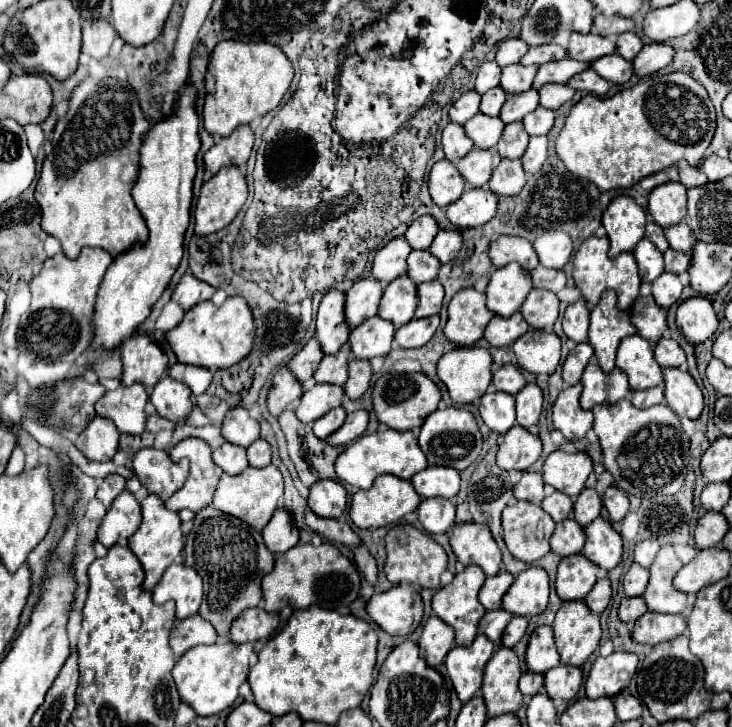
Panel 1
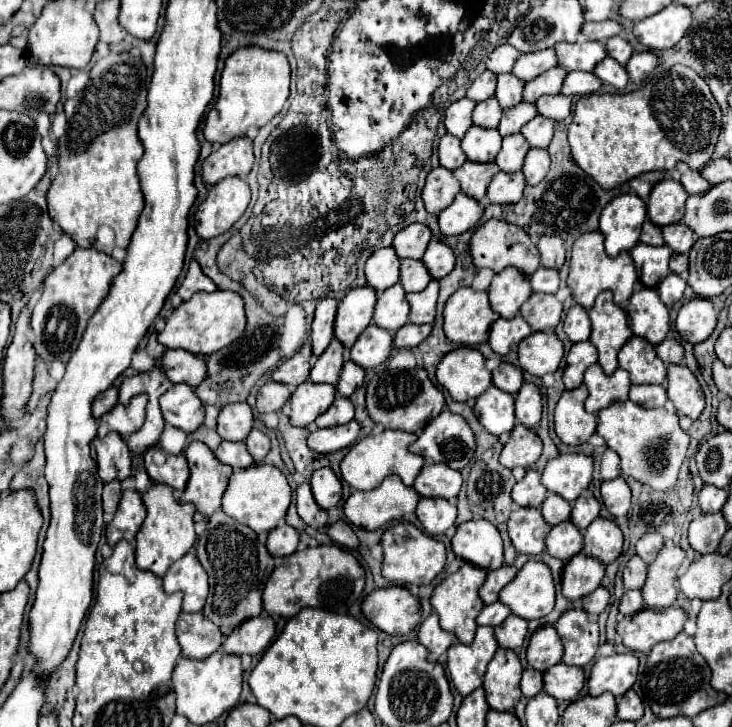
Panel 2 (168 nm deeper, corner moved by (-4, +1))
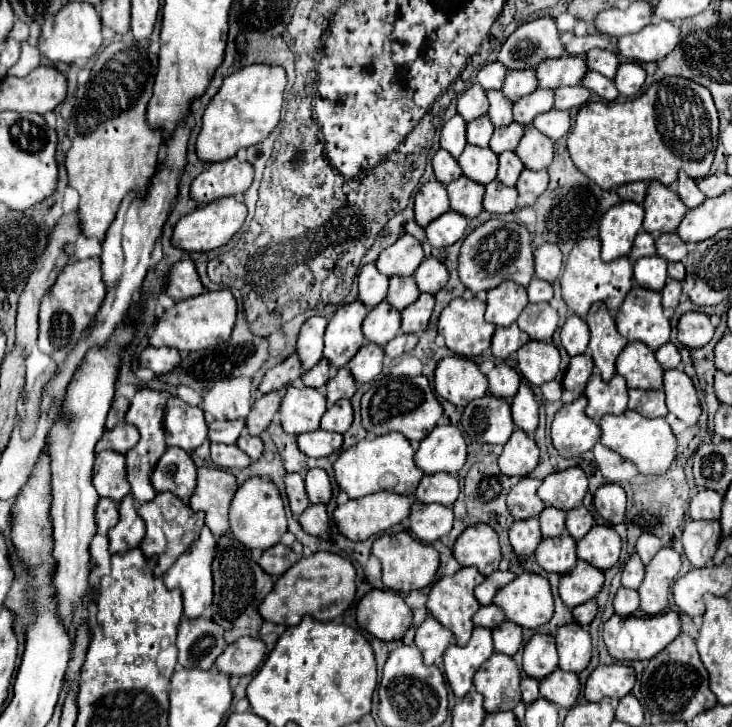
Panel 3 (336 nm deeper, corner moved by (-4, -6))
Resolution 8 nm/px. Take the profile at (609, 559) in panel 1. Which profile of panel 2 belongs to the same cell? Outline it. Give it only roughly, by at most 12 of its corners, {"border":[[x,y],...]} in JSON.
{"border":[[597,518],[585,532],[583,552],[603,564],[621,556],[623,532]]}

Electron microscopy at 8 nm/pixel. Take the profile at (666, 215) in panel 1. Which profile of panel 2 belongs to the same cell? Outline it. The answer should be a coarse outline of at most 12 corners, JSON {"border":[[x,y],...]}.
{"border":[[677,180],[653,186],[647,214],[657,226],[679,222],[687,192]]}

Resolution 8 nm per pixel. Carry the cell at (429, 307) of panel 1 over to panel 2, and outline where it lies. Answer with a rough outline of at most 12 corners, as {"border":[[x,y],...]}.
{"border":[[437,280],[407,294],[413,324],[431,324],[437,312]]}

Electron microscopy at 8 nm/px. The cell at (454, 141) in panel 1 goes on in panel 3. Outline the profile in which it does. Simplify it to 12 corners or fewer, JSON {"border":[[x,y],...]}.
{"border":[[445,149],[433,155],[437,181],[449,185],[461,177],[457,163]]}

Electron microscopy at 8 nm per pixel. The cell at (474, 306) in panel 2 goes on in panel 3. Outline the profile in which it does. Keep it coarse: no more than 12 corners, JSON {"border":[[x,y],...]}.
{"border":[[453,299],[437,329],[453,353],[489,351],[495,325],[485,303]]}

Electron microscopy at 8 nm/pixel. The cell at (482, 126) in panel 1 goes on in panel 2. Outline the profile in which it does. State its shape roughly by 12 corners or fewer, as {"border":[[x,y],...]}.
{"border":[[471,126],[461,146],[471,162],[493,162],[497,130]]}

